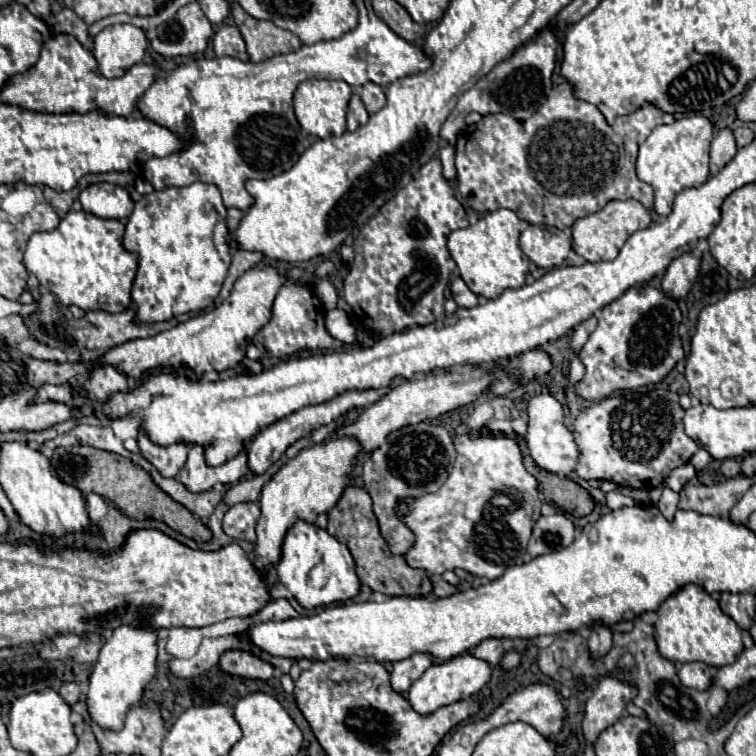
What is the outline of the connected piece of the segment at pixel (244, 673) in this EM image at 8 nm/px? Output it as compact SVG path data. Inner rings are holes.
M238 649L226 651L220 657L220 665L230 675L240 675L240 677L250 677L250 679L258 677L258 679L266 681L276 673L276 669L270 663L262 661L260 657L252 655L250 651L238 651Z

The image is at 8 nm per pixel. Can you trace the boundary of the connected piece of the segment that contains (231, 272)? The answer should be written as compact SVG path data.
M232 249L232 263L230 263L230 269L228 269L228 277L226 277L226 283L224 283L224 291L220 295L220 299L224 299L232 287L232 283L244 273L248 271L250 267L258 265L260 261L264 259L262 253L248 253L248 251L240 251L240 249Z

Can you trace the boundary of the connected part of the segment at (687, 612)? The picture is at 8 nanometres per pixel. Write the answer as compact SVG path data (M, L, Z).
M694 583L684 585L660 605L658 621L654 627L660 655L674 663L702 661L712 667L724 667L734 663L744 649L742 631L734 623L734 619L722 613L718 601Z

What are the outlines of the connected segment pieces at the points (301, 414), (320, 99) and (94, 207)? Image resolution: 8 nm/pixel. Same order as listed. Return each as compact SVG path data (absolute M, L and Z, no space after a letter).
M390 387L386 389L364 389L364 391L346 391L330 401L318 403L318 405L308 405L302 407L294 413L290 413L288 417L284 417L282 421L276 421L274 425L268 425L266 429L262 429L250 443L248 447L248 467L252 473L264 473L274 461L280 459L280 455L286 451L286 447L290 447L294 441L310 435L314 429L328 425L330 421L338 421L338 417L342 417L342 413L348 413L350 409L360 409L360 407L368 407L372 403L376 403L380 397L384 397L390 391Z
M328 79L302 81L294 93L294 113L300 127L306 133L316 135L320 139L342 135L346 131L346 109L348 109L350 95L352 95L352 89L344 81L328 81Z
M94 183L86 187L78 199L86 213L94 213L102 219L124 219L134 209L128 191L112 183Z

